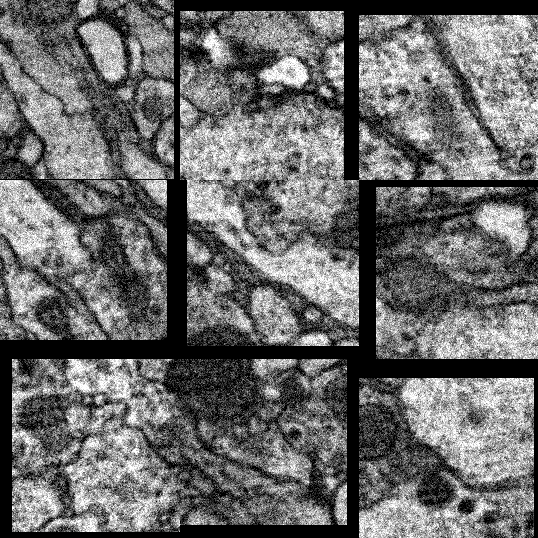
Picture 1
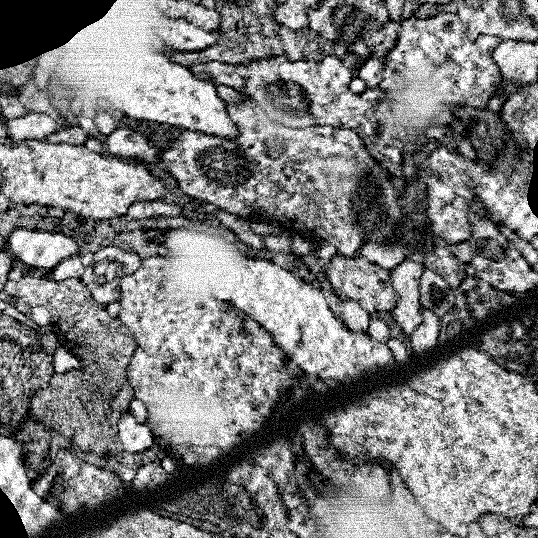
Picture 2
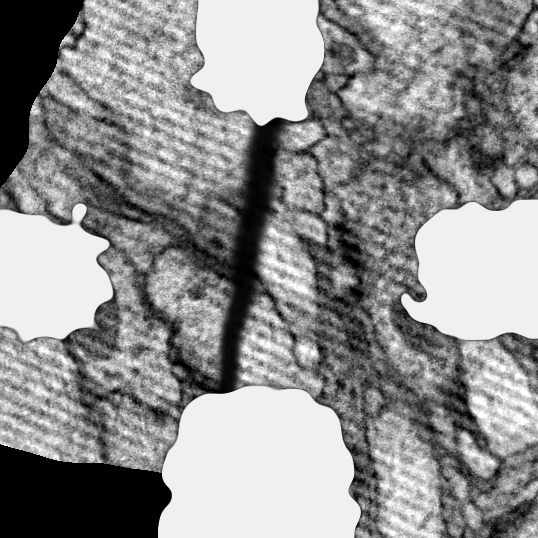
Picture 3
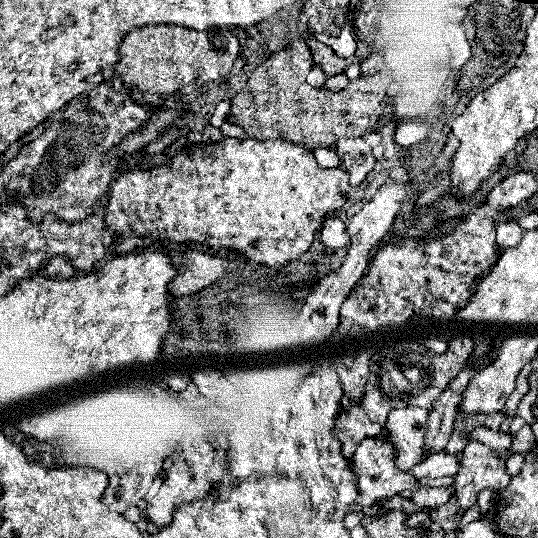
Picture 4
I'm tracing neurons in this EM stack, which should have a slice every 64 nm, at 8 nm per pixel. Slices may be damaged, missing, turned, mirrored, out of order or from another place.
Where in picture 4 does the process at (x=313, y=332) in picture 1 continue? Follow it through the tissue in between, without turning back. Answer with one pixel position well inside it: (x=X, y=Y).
(x=212, y=385)

